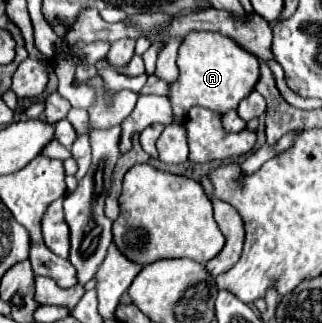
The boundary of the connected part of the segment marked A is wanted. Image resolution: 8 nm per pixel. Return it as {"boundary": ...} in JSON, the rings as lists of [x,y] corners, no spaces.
{"boundary":[[[190,32],[180,46],[178,68],[180,78],[172,84],[170,102],[174,114],[180,118],[184,118],[192,106],[202,106],[218,114],[236,110],[240,100],[254,90],[260,78],[260,60],[232,42],[232,38],[214,32]]]}

